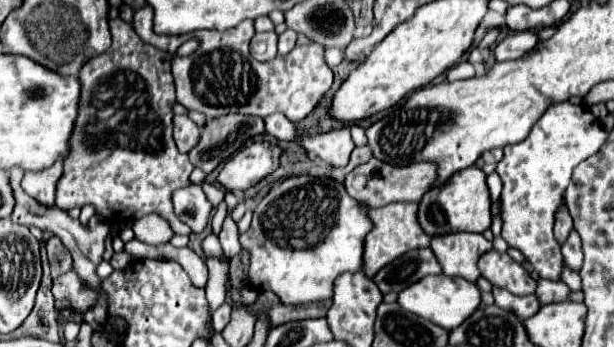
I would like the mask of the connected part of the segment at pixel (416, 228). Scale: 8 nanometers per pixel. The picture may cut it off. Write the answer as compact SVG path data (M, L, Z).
M395 202L383 208L373 208L369 212L373 220L373 230L365 238L365 252L363 252L363 272L373 278L383 266L399 258L401 254L417 248L427 248L431 236L423 232L417 220L417 204L415 202Z

